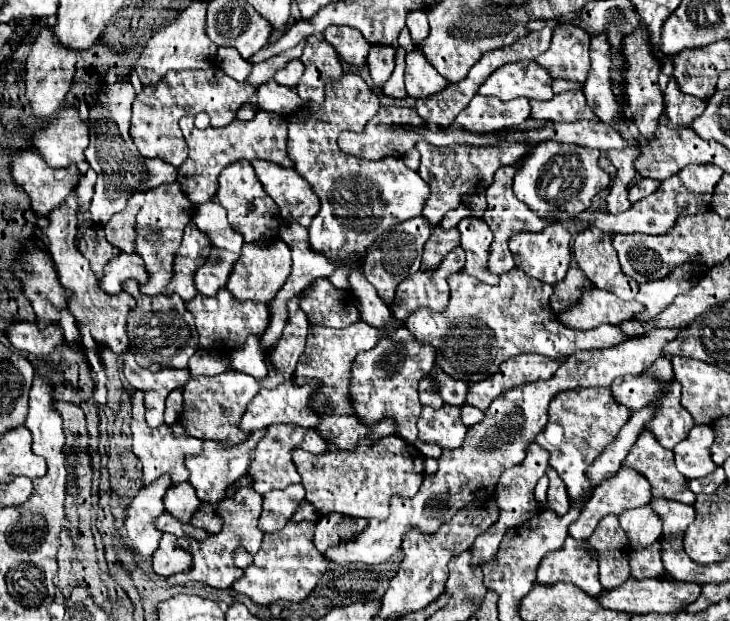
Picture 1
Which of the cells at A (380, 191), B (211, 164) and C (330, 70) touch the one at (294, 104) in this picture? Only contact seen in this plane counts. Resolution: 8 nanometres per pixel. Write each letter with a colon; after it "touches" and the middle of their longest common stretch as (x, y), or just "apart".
A: touches (296, 110)
B: touches (275, 113)
C: touches (299, 96)

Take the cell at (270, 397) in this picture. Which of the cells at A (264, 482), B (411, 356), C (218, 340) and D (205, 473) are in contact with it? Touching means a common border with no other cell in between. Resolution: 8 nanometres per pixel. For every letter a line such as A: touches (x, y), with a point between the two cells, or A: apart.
A: touches (291, 423)
B: apart
C: apart
D: touches (256, 430)

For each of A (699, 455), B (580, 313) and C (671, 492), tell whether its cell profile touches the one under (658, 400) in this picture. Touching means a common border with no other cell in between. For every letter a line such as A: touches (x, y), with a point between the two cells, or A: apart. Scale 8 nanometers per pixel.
A: touches (684, 438)
B: apart
C: touches (657, 440)

